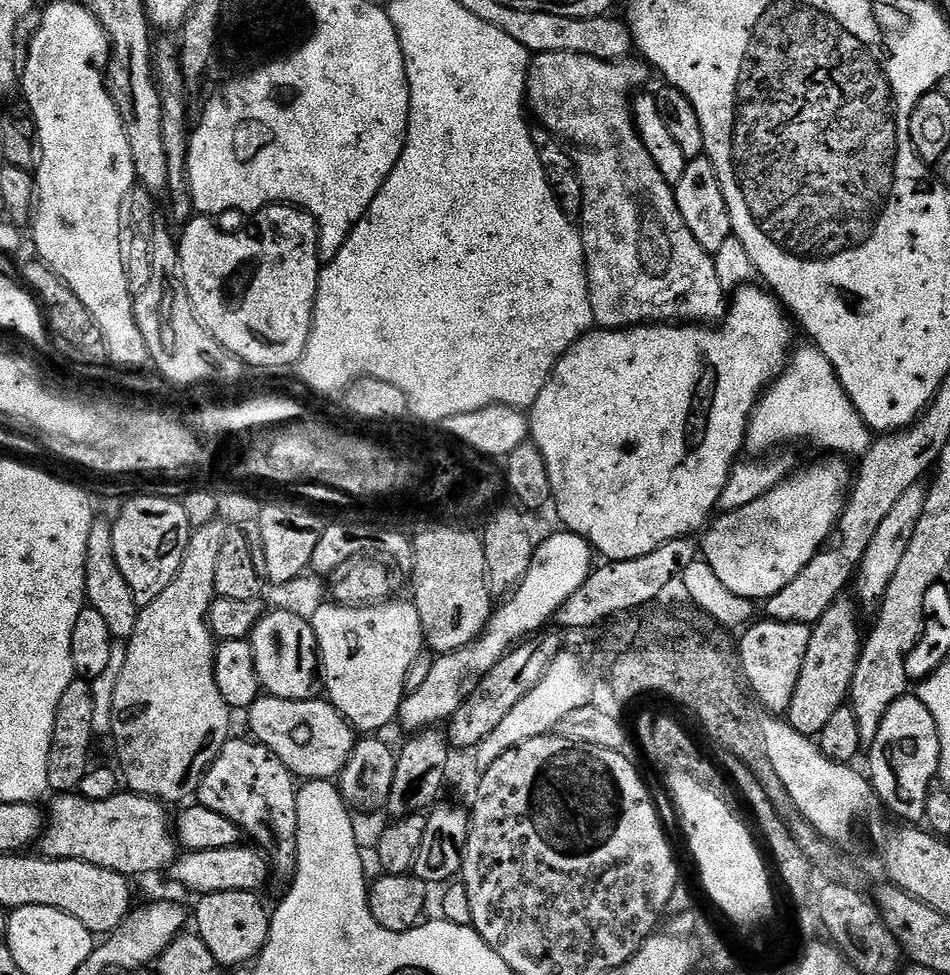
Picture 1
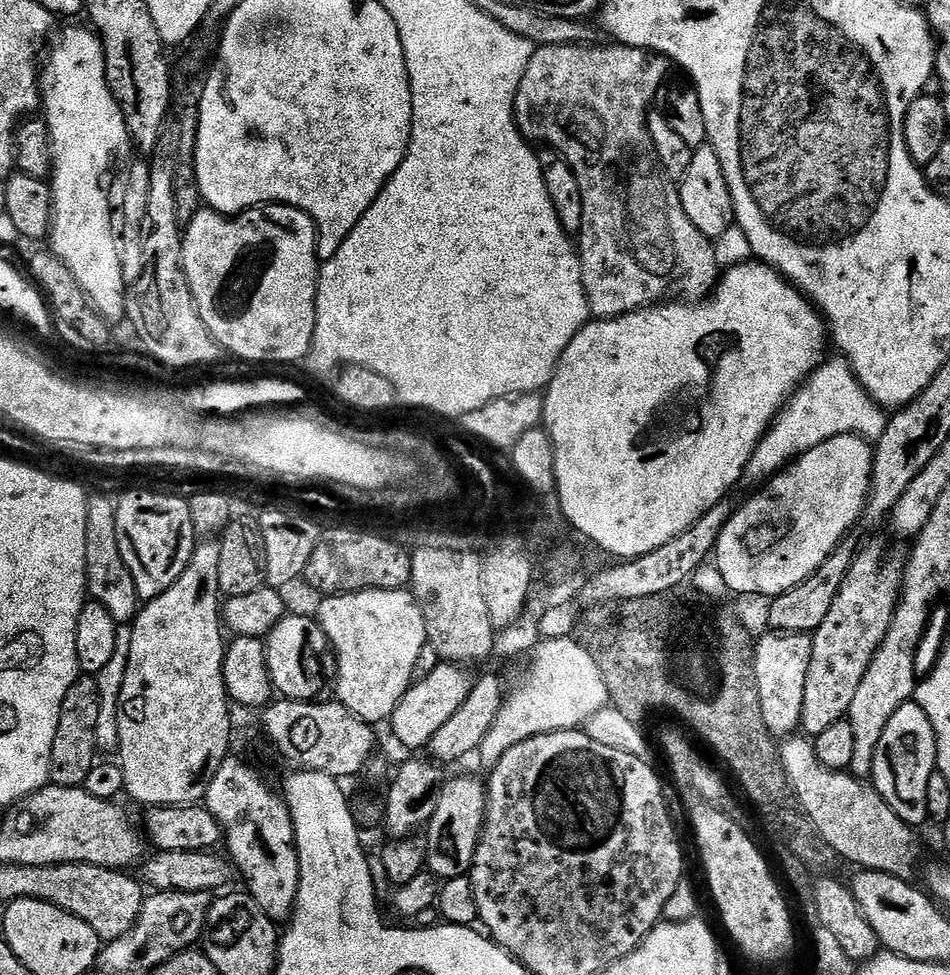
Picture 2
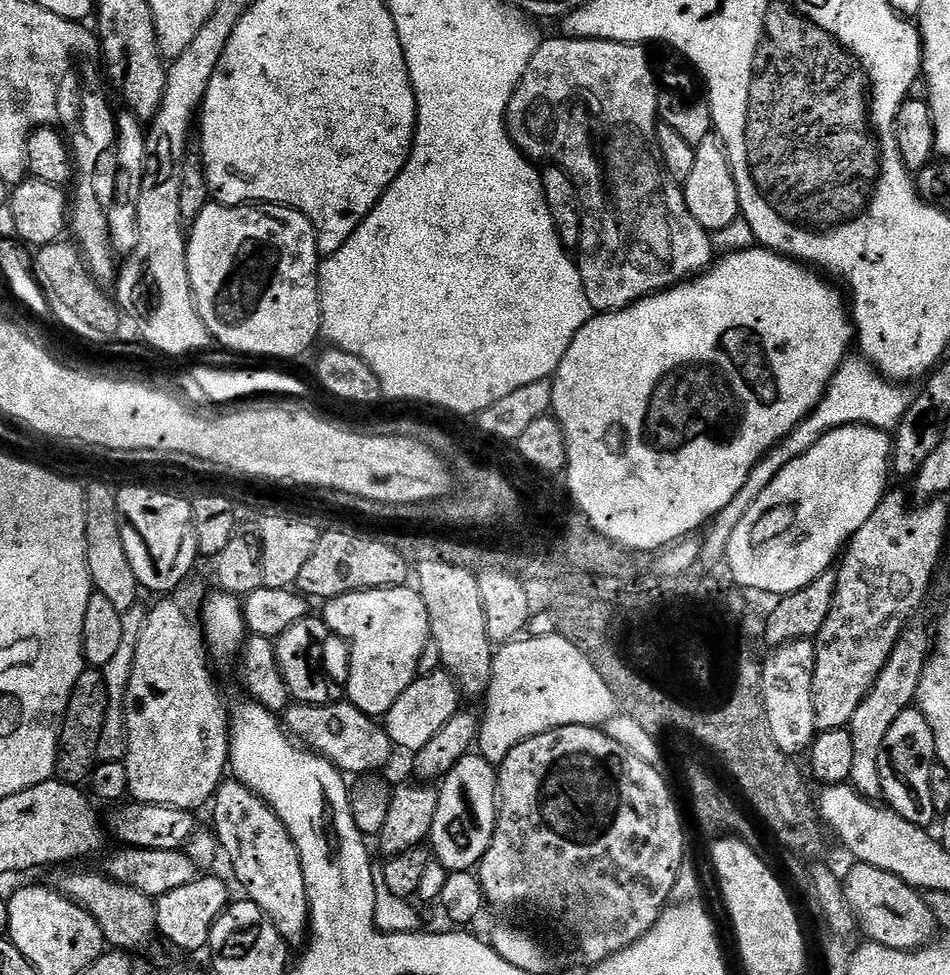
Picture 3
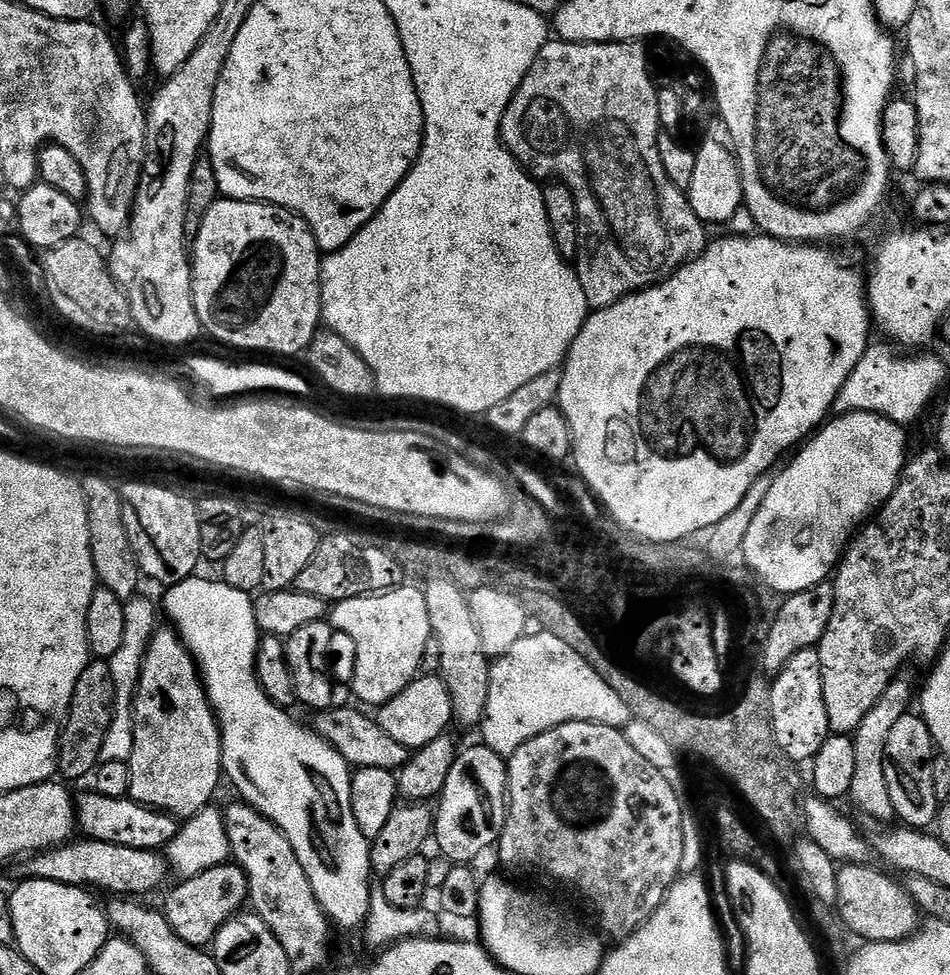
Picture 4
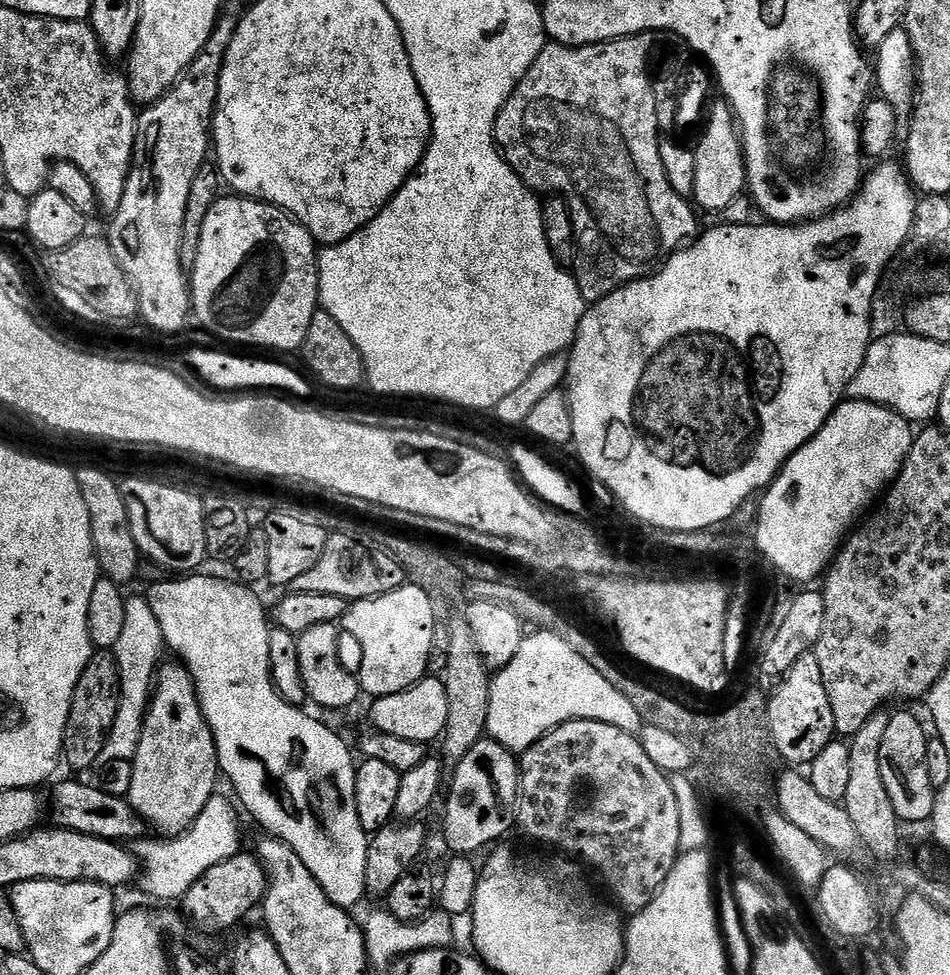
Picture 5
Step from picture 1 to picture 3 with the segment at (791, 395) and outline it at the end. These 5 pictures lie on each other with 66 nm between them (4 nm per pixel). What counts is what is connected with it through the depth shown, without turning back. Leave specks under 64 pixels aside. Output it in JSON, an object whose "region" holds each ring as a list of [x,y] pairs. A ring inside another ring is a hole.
{"region":[[[863,358],[845,360],[828,384],[828,391],[821,398],[820,405],[787,438],[771,448],[756,463],[754,470],[750,470],[750,478],[746,478],[746,486],[742,486],[742,490],[734,494],[730,506],[723,508],[715,520],[711,521],[706,530],[708,534],[702,538],[701,552],[704,554],[704,564],[713,566],[722,555],[728,554],[730,536],[737,529],[738,522],[746,518],[746,510],[750,510],[758,494],[762,494],[762,490],[766,490],[766,486],[770,486],[774,478],[778,478],[783,468],[802,454],[806,454],[806,450],[810,450],[810,446],[814,446],[814,442],[818,442],[827,432],[851,424],[869,424],[871,428],[895,430],[902,422],[910,403],[909,393],[904,393],[900,388],[903,387],[897,386],[893,381],[885,380],[867,360]]]}

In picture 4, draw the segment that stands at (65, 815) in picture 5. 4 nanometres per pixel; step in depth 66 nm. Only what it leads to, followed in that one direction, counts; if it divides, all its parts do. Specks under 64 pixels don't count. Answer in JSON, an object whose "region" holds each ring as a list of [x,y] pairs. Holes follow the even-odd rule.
{"region":[[[89,790],[81,800],[79,797],[75,801],[75,806],[79,831],[98,842],[114,842],[114,846],[134,846],[134,850],[154,852],[165,849],[180,832],[181,821],[177,817],[158,808],[147,808],[145,804],[128,796],[110,798],[103,796],[101,792]]]}

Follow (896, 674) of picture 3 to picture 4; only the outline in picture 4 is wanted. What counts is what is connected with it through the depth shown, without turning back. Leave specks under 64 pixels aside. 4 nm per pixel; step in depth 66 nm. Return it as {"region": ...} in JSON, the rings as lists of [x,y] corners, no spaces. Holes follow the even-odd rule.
{"region":[[[903,678],[891,680],[878,702],[870,706],[866,718],[862,718],[860,725],[852,736],[854,742],[855,769],[854,786],[850,793],[850,801],[860,812],[873,816],[876,820],[893,819],[896,816],[894,801],[890,798],[890,785],[886,783],[886,766],[884,755],[886,754],[886,741],[890,739],[890,730],[894,730],[898,718],[909,715],[910,707],[914,704],[914,692],[912,696],[912,684]]]}

